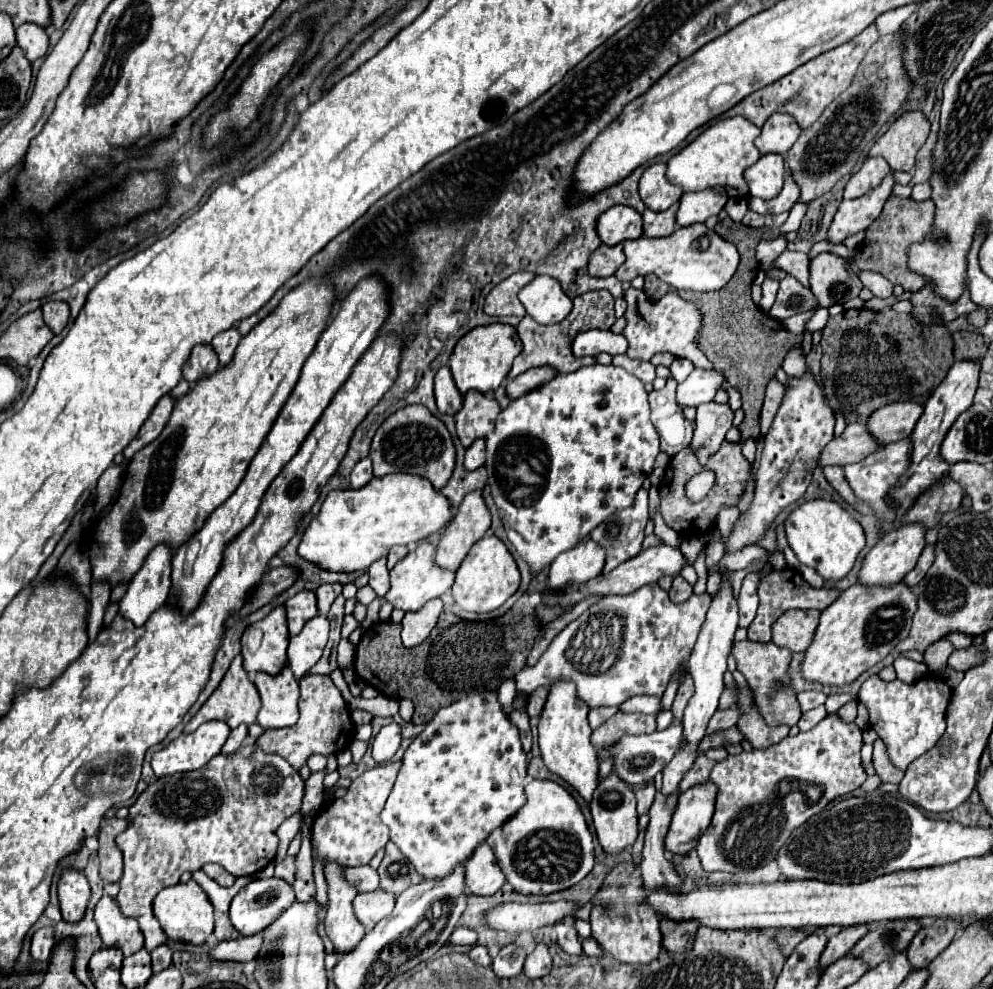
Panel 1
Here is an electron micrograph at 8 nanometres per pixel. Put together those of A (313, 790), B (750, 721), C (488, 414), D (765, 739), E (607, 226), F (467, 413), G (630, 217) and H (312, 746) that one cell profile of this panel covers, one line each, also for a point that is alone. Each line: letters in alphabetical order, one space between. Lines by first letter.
A
B D
C F
E G
H

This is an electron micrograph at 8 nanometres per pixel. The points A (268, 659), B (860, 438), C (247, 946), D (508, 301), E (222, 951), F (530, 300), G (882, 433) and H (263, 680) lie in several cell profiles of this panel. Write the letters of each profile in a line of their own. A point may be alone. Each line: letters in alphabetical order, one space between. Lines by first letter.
A
B
C E
D
F
G
H

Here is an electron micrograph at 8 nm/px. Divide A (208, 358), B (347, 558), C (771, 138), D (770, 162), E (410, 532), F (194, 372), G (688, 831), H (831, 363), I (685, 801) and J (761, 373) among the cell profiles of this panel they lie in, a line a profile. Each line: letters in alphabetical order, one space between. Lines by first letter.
A F
B E
C
D
G I
H
J

